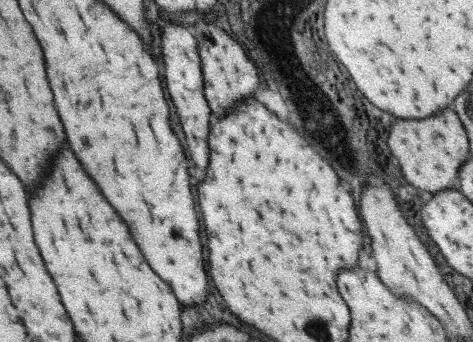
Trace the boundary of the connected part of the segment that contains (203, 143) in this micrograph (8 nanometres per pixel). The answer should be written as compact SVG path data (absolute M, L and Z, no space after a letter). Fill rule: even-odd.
M169 24L163 30L162 56L165 64L165 82L167 82L167 92L172 101L177 106L179 120L183 126L183 132L187 136L187 150L191 154L191 160L197 164L197 168L205 170L209 164L209 120L211 120L212 110L204 95L204 78L202 62L198 53L196 38L189 32L189 28Z

